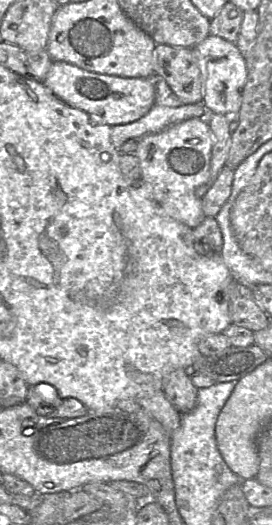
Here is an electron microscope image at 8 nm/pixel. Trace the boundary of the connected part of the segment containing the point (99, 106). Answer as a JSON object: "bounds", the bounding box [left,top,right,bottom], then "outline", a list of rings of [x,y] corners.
{"bounds":[44,61,156,126],"outline":[[[54,61],[44,85],[63,102],[88,113],[94,121],[110,126],[134,122],[155,104],[156,77],[122,77],[84,70],[63,61]]]}

